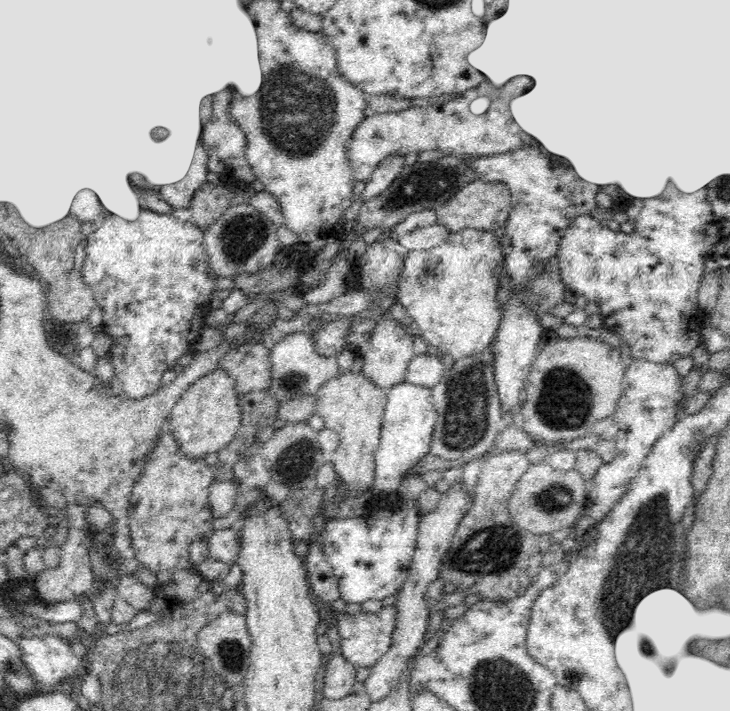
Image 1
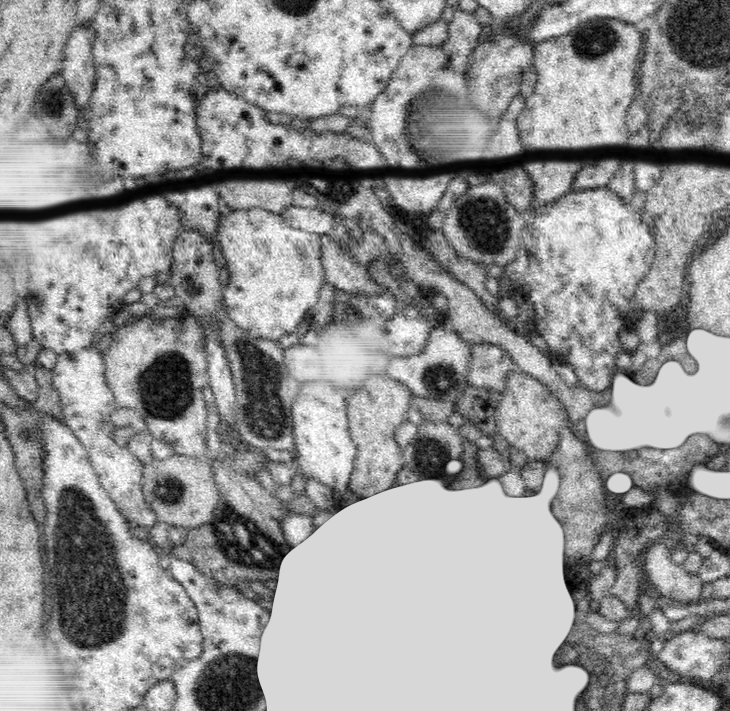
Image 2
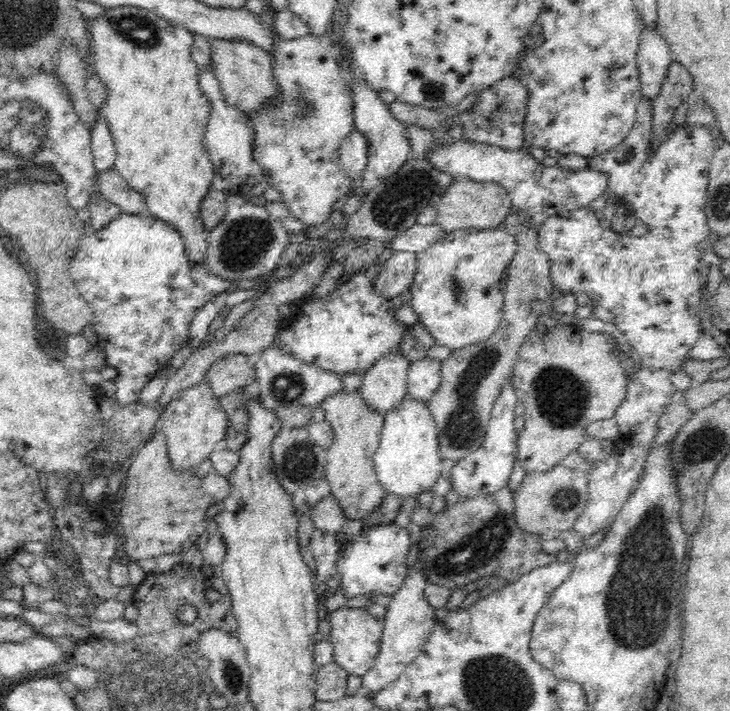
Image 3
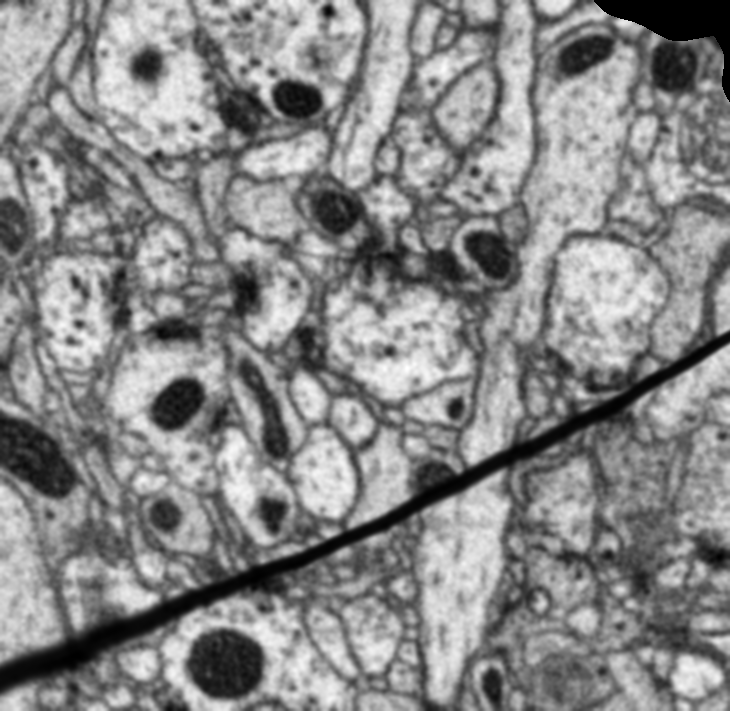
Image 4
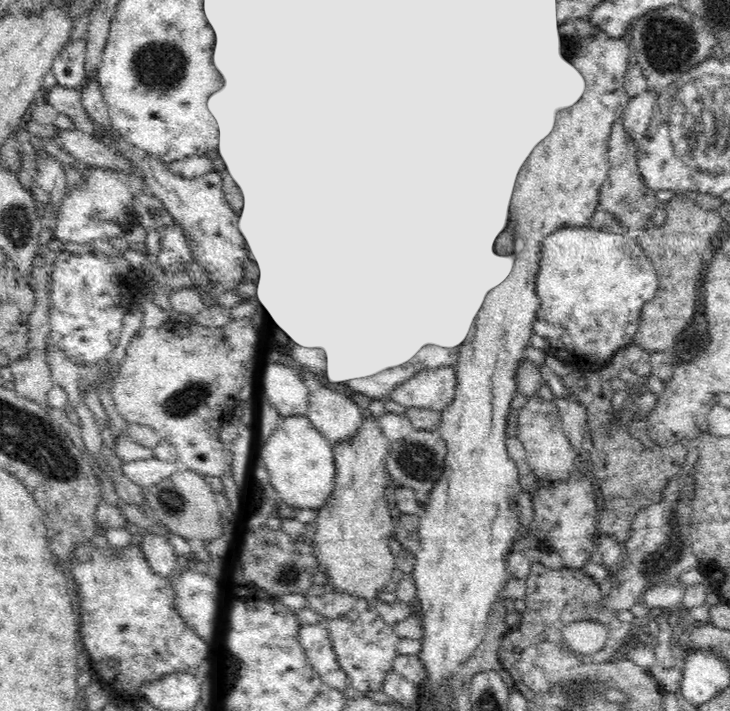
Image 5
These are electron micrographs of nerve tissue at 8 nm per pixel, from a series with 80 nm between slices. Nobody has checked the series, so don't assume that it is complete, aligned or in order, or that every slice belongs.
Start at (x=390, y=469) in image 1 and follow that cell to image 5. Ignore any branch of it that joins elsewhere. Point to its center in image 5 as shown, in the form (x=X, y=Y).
(x=300, y=458)

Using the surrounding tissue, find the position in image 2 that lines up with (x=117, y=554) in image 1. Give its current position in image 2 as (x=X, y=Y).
(x=612, y=550)

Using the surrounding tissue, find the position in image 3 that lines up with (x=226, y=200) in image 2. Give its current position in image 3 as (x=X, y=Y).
(x=501, y=220)

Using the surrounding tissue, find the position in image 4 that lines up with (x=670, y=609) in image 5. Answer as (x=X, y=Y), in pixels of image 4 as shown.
(x=669, y=596)

